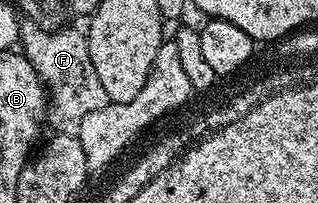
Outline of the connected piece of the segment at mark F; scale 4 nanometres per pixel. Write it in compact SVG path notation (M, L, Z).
M29 22L23 23L20 28L21 51L28 54L36 74L46 86L49 127L51 124L55 133L64 135L75 135L80 122L84 122L92 110L100 110L108 103L104 86L100 78L96 78L96 66L92 66L85 35L77 36L70 31L46 32Z

